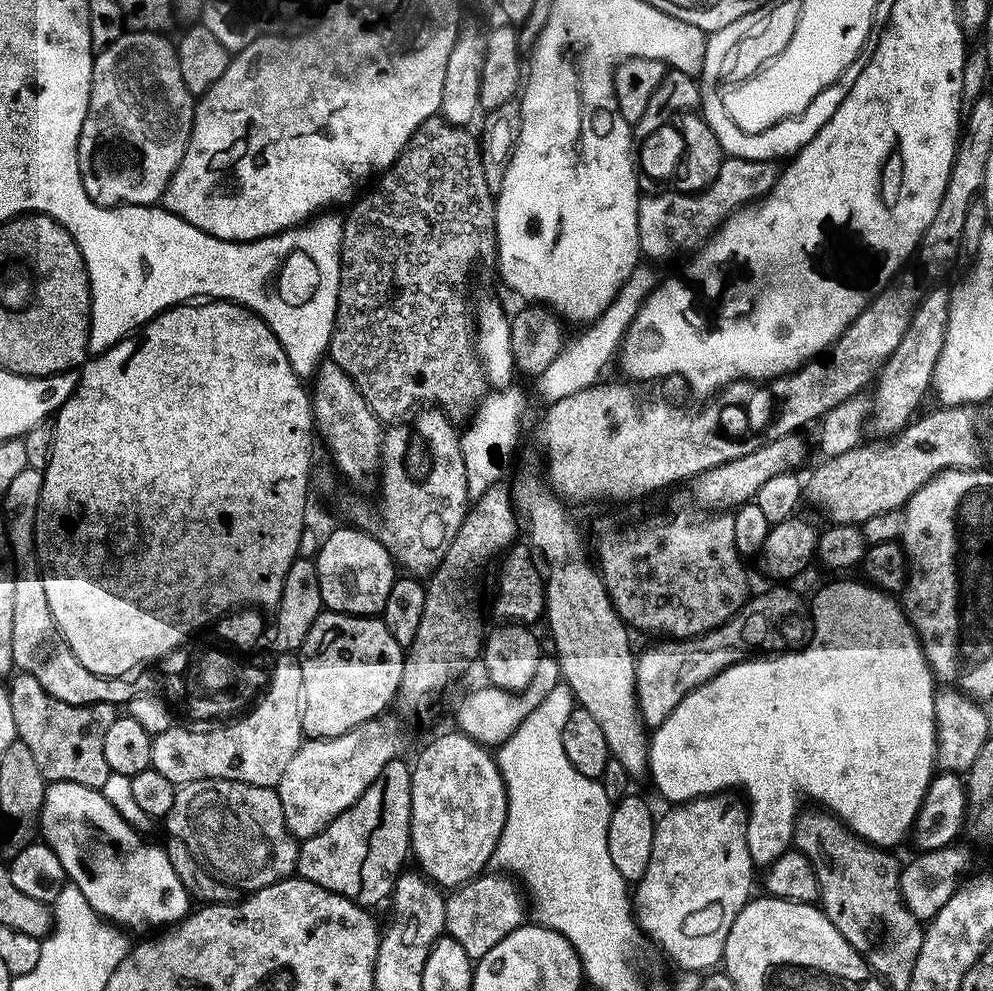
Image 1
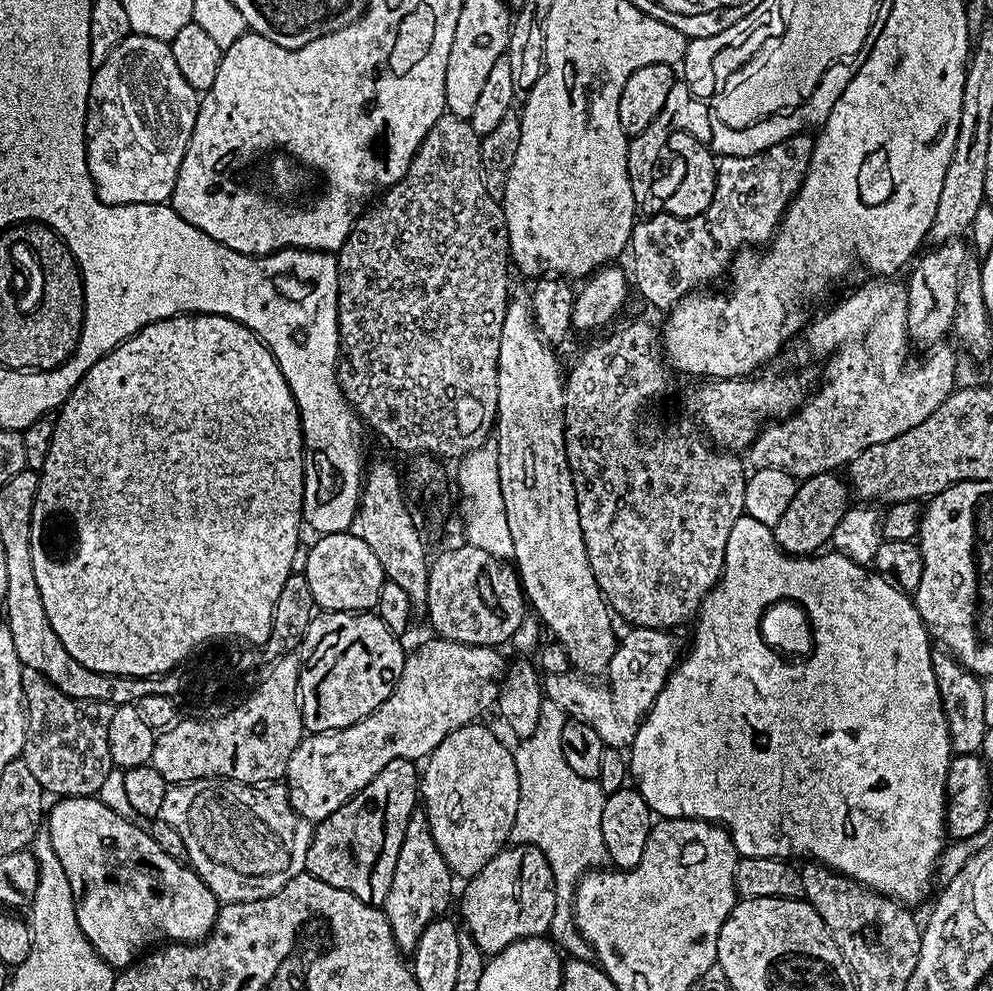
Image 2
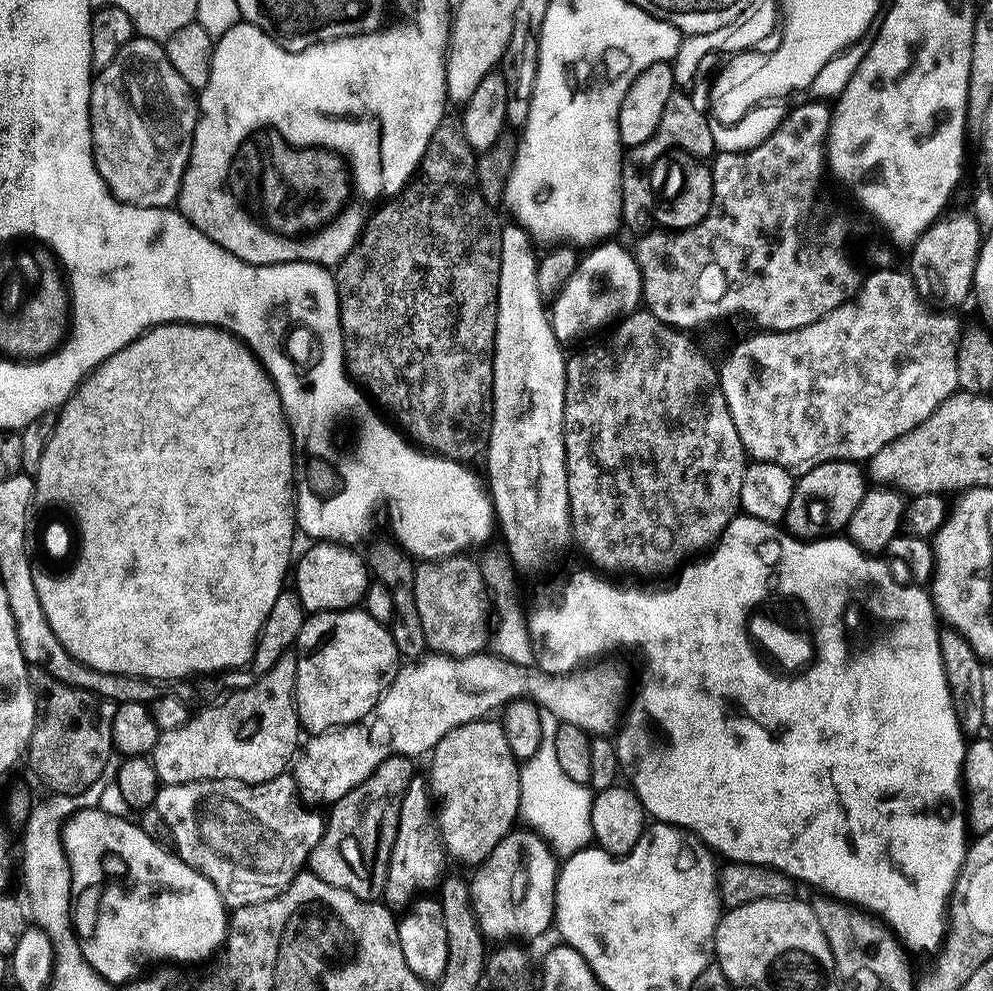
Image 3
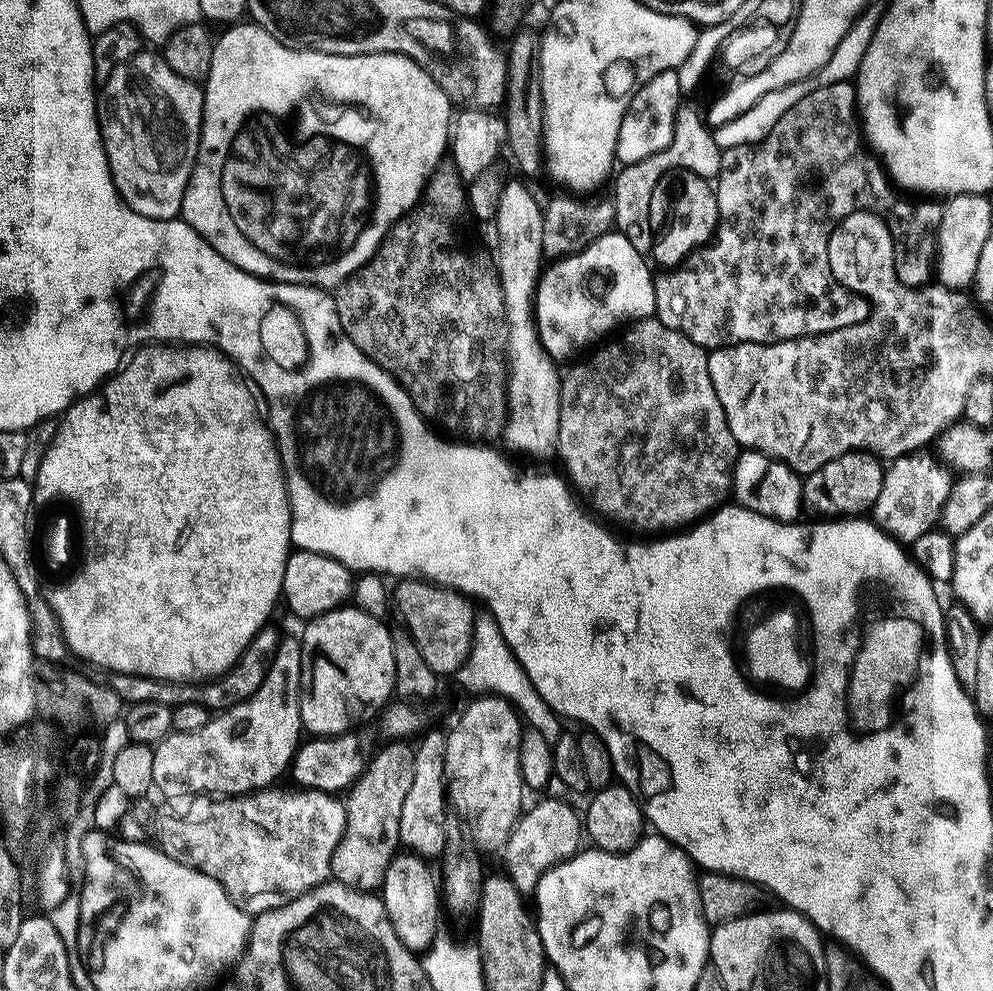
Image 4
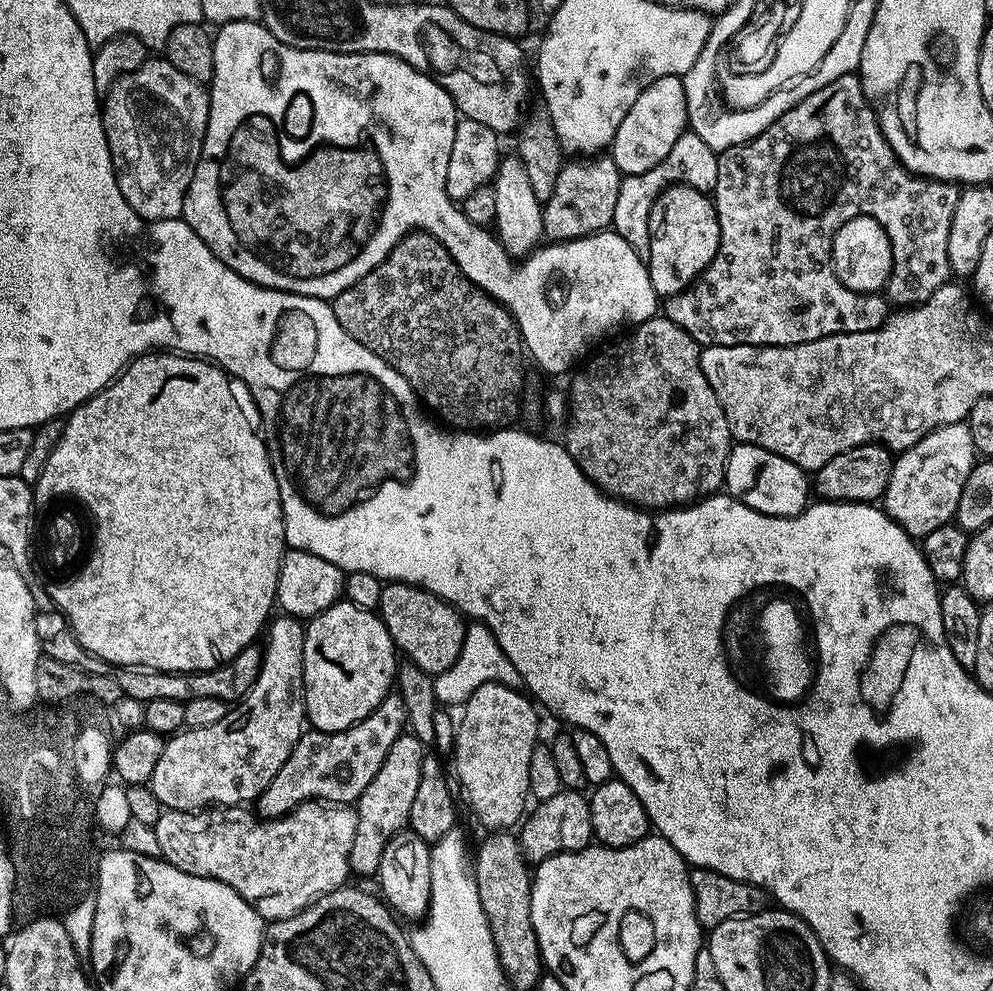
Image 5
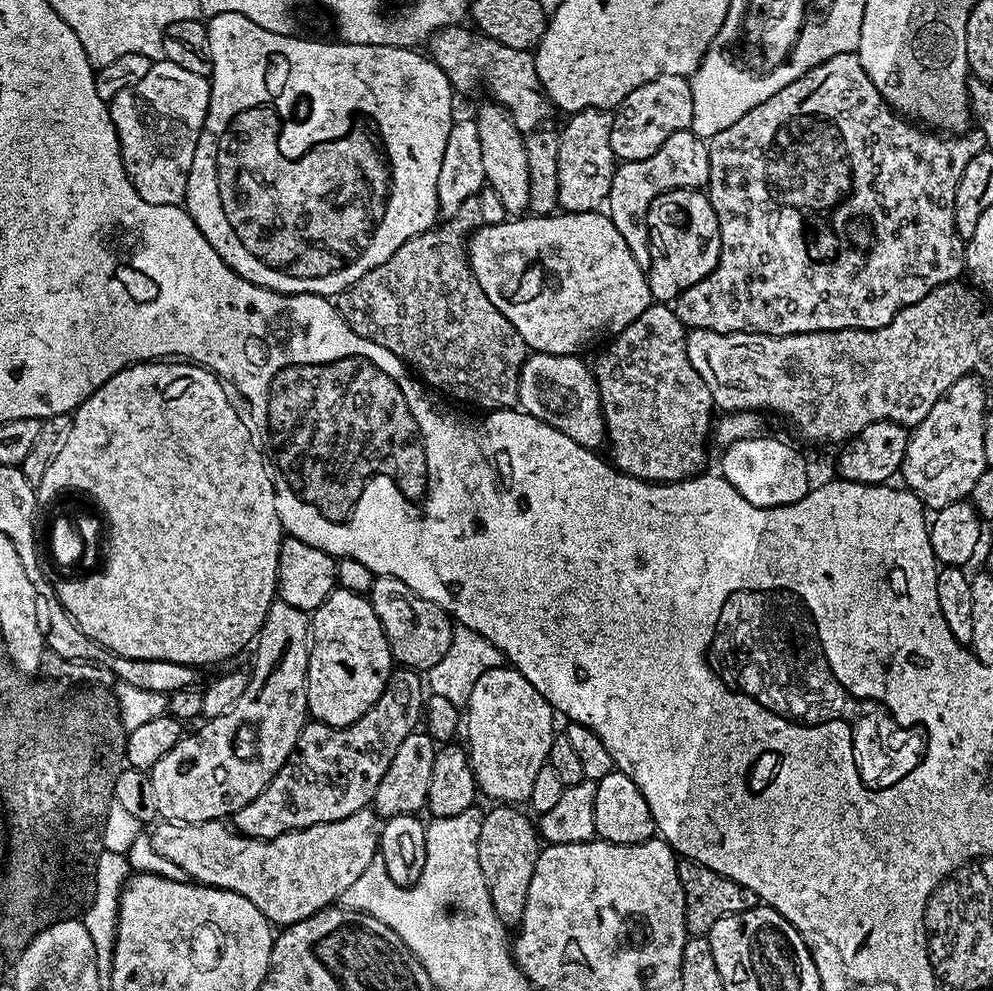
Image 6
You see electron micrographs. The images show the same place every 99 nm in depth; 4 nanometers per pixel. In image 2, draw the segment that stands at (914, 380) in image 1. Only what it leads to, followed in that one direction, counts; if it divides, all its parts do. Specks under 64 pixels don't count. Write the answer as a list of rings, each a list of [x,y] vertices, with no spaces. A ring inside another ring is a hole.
[[[963,239],[947,240],[945,244],[929,247],[927,249],[929,252],[925,251],[911,265],[912,273],[909,274],[908,280],[906,279],[908,338],[913,345],[921,344],[924,350],[939,345],[943,341],[940,339],[952,332],[954,310],[958,310],[958,282],[962,266],[966,266],[966,262],[970,259],[969,245],[966,246],[964,243]]]

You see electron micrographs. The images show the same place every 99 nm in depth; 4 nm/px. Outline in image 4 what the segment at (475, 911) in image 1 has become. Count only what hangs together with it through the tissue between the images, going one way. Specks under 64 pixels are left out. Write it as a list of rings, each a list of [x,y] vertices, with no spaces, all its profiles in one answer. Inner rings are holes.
[[[544,800],[525,811],[512,828],[510,838],[502,849],[503,871],[521,894],[535,893],[536,884],[555,864],[570,860],[581,851],[582,820],[568,804],[560,800]]]

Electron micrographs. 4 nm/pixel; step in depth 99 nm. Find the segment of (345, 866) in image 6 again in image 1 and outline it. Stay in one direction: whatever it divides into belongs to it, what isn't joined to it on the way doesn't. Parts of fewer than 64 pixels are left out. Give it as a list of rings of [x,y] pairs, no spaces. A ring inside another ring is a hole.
[[[195,780],[179,785],[176,797],[166,817],[167,835],[186,842],[192,855],[233,889],[265,888],[274,882],[291,877],[296,872],[298,841],[284,822],[280,796],[275,788],[263,788],[237,780]]]

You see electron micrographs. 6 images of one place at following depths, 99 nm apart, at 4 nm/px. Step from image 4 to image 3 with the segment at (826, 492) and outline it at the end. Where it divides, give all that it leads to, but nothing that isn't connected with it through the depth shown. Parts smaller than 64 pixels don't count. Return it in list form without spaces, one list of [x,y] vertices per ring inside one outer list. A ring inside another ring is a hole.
[[[831,460],[795,481],[782,524],[798,540],[832,538],[848,527],[866,491],[866,472],[855,460]]]

